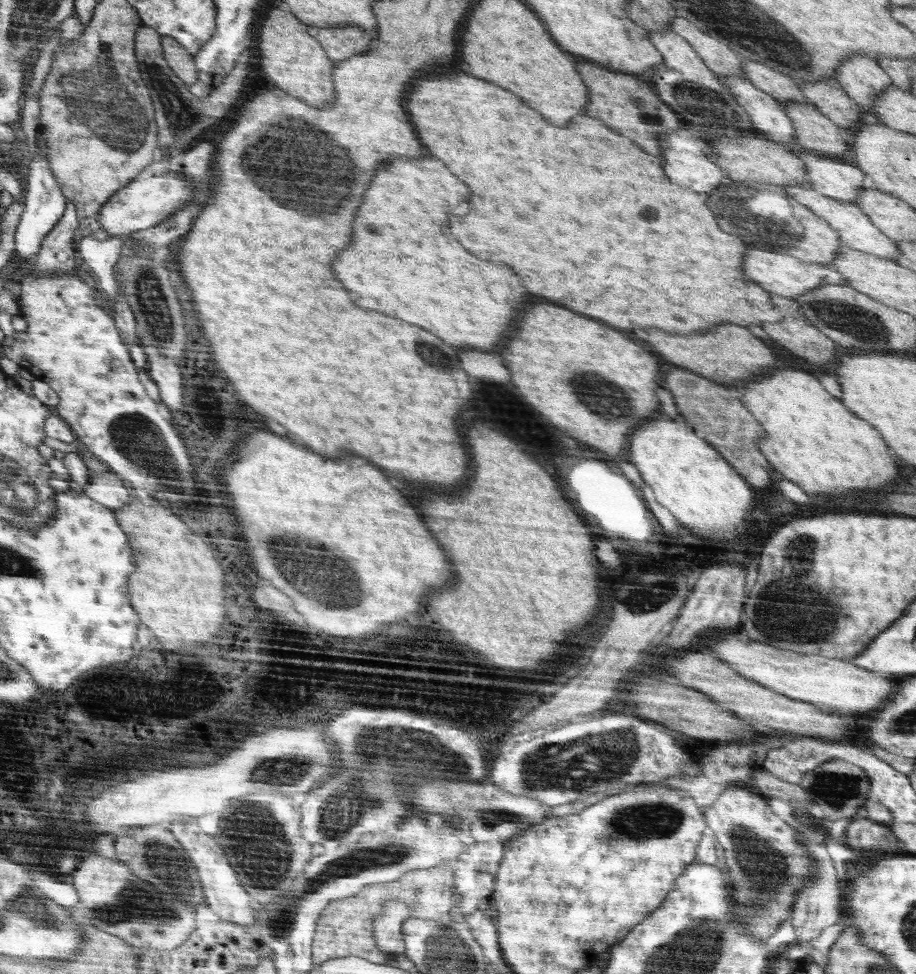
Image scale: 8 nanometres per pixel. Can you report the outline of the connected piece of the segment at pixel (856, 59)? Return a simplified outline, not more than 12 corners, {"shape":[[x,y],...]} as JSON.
{"shape":[[852,55],[835,79],[862,110],[891,85],[870,57]]}

